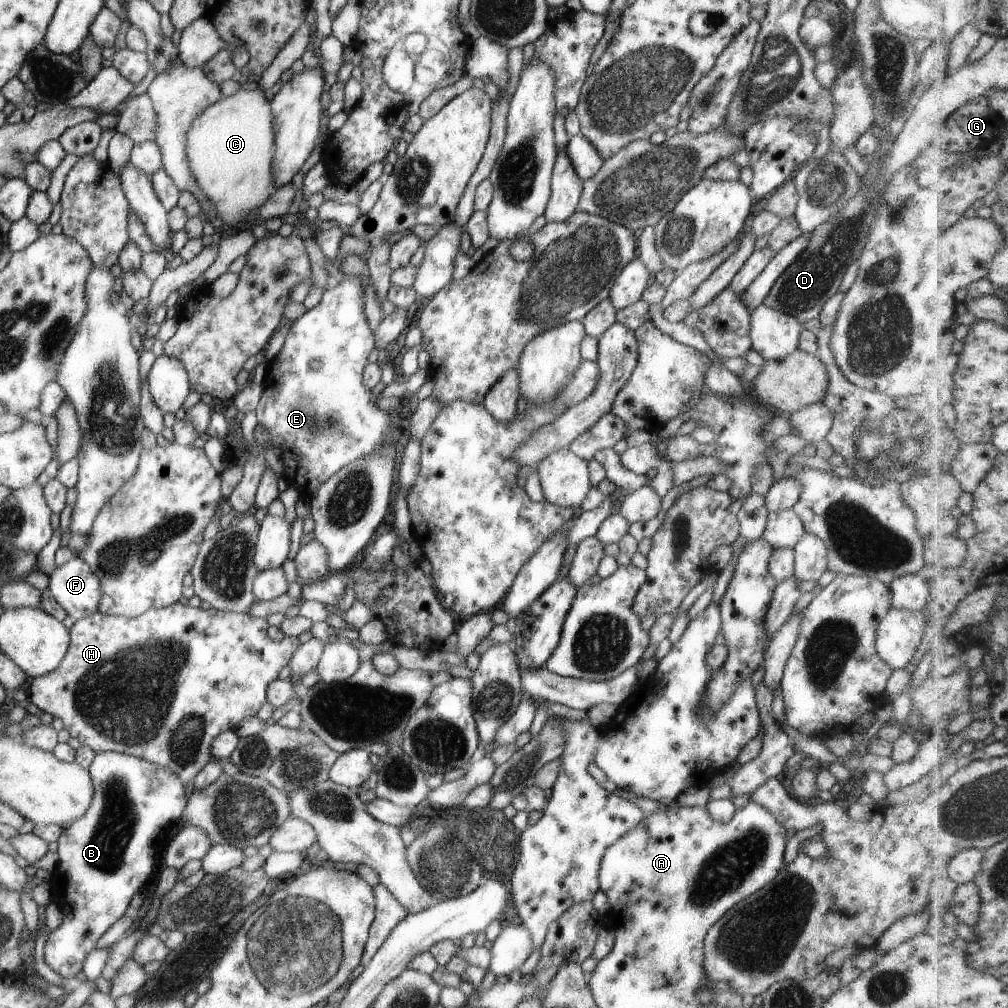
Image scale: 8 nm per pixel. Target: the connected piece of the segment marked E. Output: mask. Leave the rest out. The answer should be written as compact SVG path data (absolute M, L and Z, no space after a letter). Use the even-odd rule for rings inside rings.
M345 274L341 282L333 282L331 287L324 290L316 306L305 310L300 317L289 322L283 346L273 359L267 362L265 379L261 382L263 390L255 409L256 425L267 430L269 440L265 444L253 438L255 451L252 454L250 451L245 451L244 458L240 462L243 476L226 498L236 515L253 506L259 480L268 467L264 458L268 447L277 449L274 452L278 455L279 470L285 476L288 486L293 487L300 498L308 501L313 492L339 468L343 468L353 460L365 458L369 452L375 452L393 434L393 426L389 424L389 414L375 406L378 397L361 380L362 371L368 364L367 357L374 348L373 333L363 311L365 304L363 290L365 286L361 276ZM314 360L319 362L316 369L311 367Z

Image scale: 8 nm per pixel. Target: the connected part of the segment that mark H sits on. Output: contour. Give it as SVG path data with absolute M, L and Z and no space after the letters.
M177 601L163 608L149 608L136 618L105 615L96 611L91 616L85 616L75 621L73 626L69 628L70 642L67 652L57 664L57 668L43 674L43 676L37 676L27 681L25 686L28 695L26 703L31 703L41 712L59 718L63 722L63 728L69 733L69 737L76 738L81 745L91 748L96 754L104 751L114 751L145 760L159 766L159 768L165 768L167 772L171 772L185 787L209 760L215 760L211 756L211 752L209 752L211 742L215 740L215 736L234 729L243 718L254 716L257 710L266 702L267 686L277 679L278 672L288 665L293 652L301 644L298 638L293 636L283 636L283 640L279 641L271 640L266 629L266 620L260 617L215 609L201 610L199 607L183 606Z

